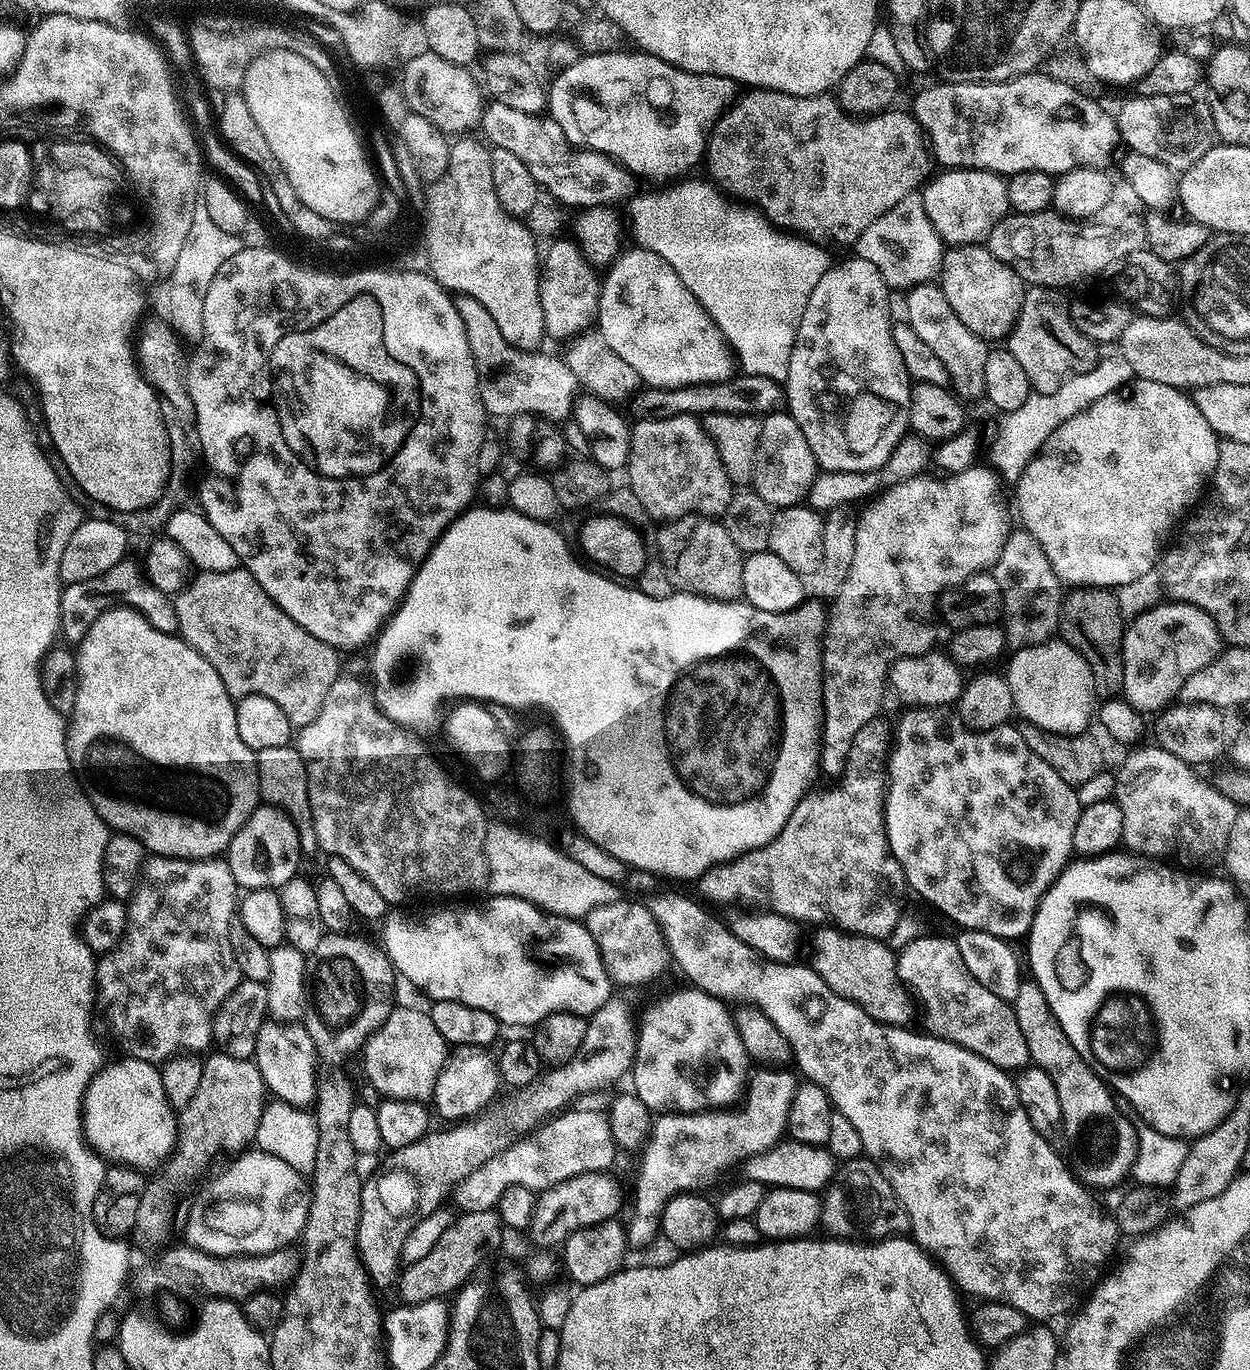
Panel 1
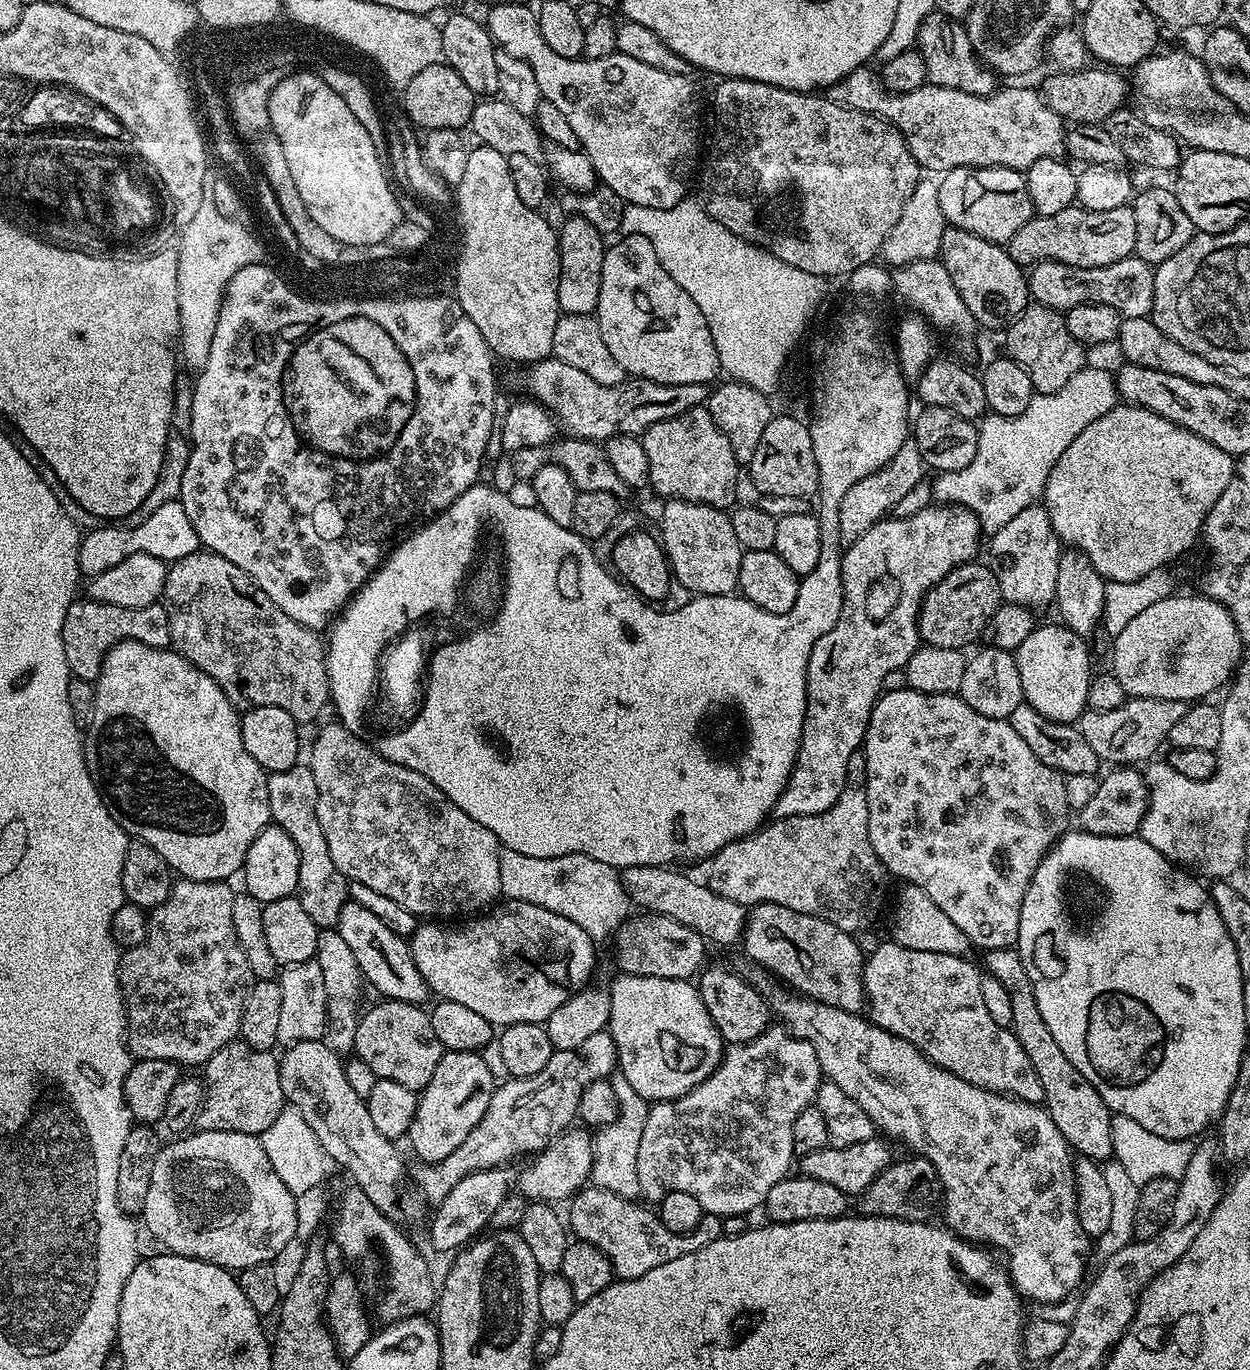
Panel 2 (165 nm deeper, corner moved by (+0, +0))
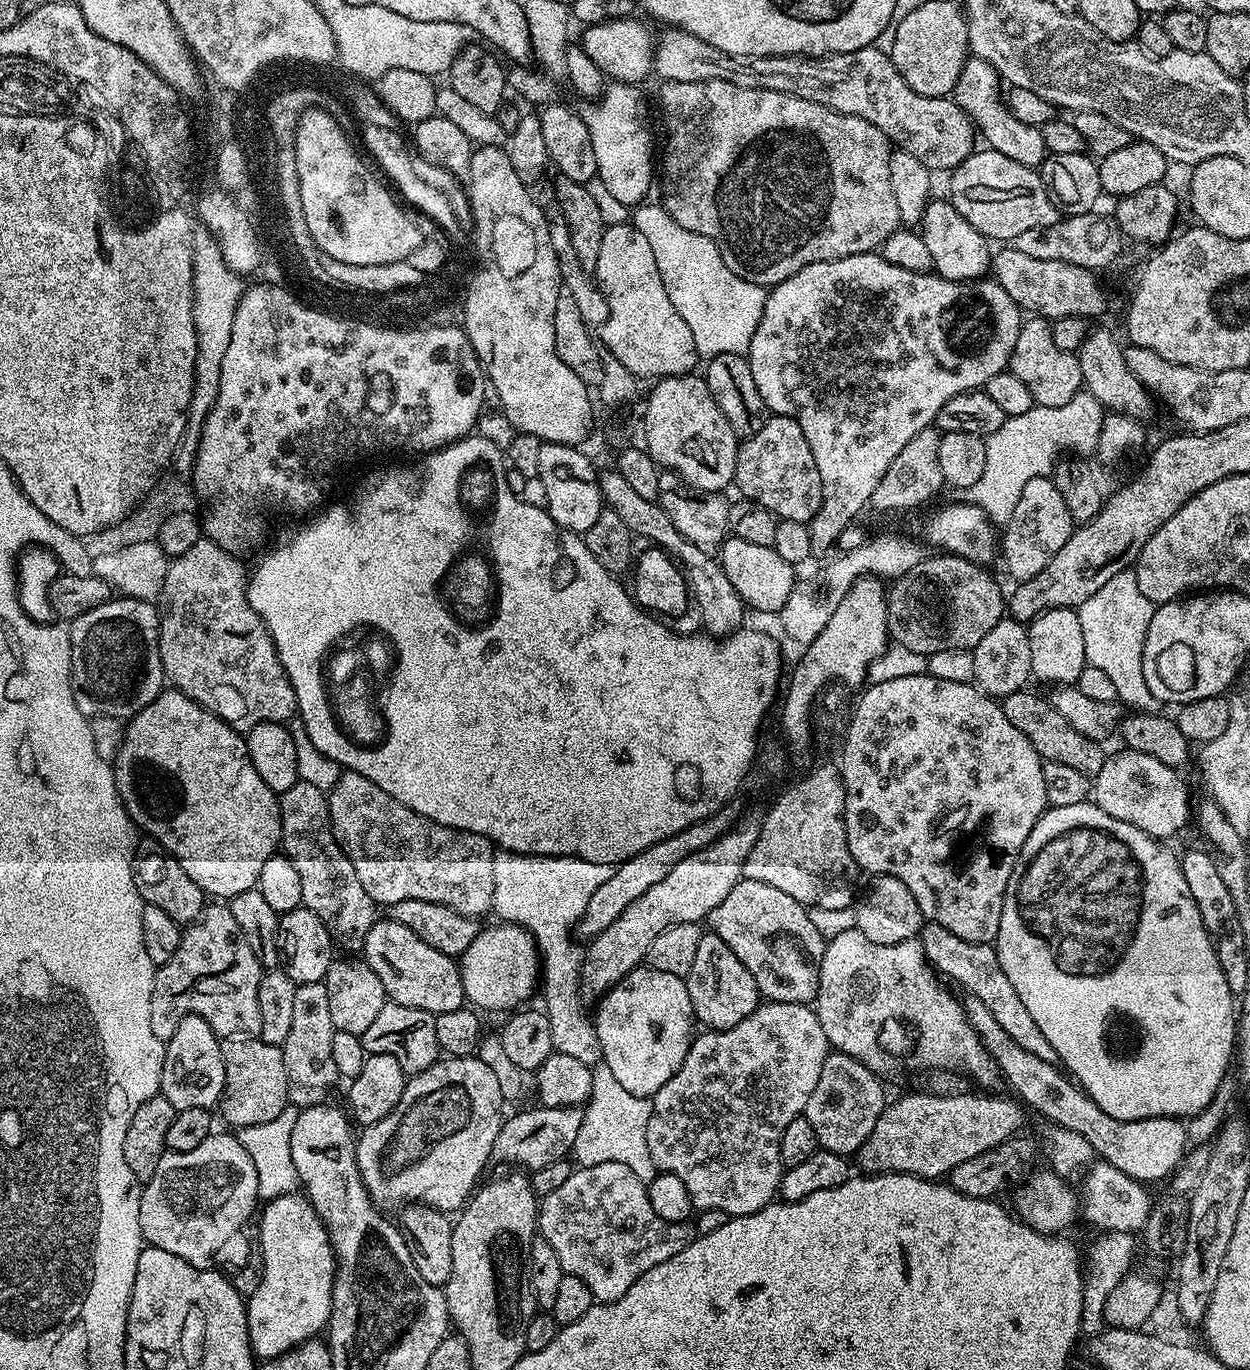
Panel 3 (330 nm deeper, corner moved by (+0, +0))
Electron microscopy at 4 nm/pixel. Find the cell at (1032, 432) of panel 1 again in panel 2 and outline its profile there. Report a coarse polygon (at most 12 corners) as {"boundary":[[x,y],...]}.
{"boundary":[[1086,366],[1017,416],[985,415],[932,495],[985,533],[1033,507],[1058,458],[1118,403]]}

